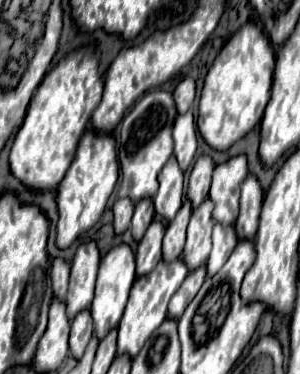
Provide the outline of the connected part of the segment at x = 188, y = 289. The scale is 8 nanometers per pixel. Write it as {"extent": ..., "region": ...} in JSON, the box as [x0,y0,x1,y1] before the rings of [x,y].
{"extent":[169,266,207,318],"region":[[[205,266],[197,268],[197,272],[189,272],[187,278],[183,280],[183,284],[179,286],[179,290],[171,296],[171,302],[169,302],[169,316],[171,318],[179,318],[183,314],[183,310],[187,308],[187,304],[193,300],[193,296],[197,294],[197,290],[201,288],[203,280],[207,276],[207,270]]]}

